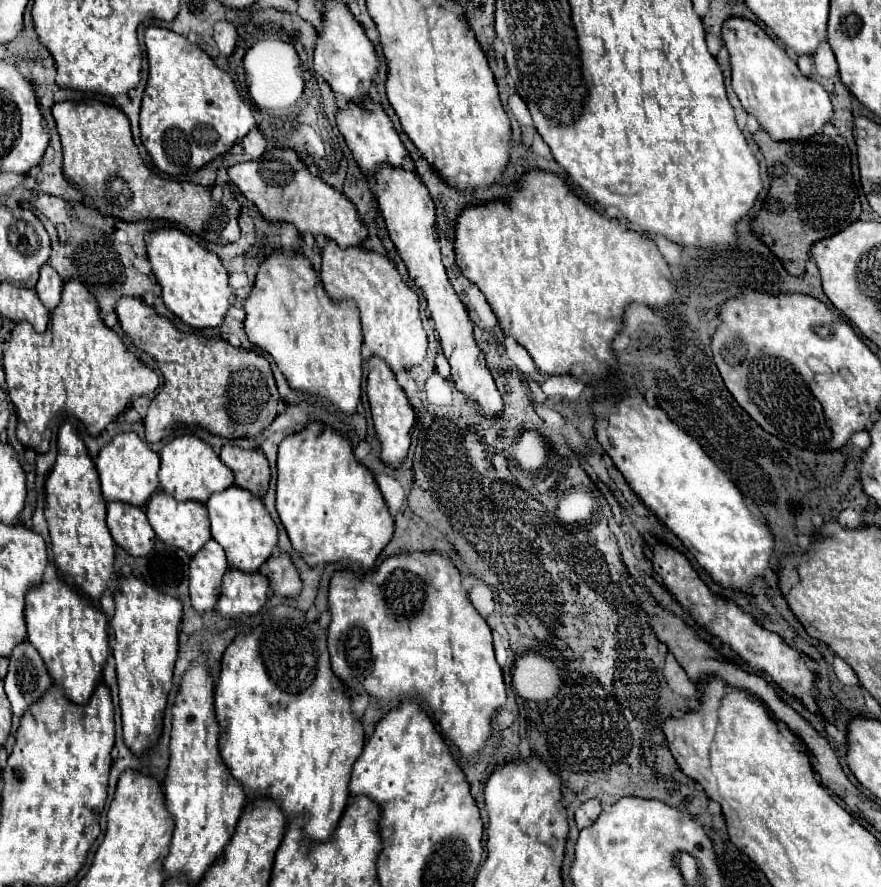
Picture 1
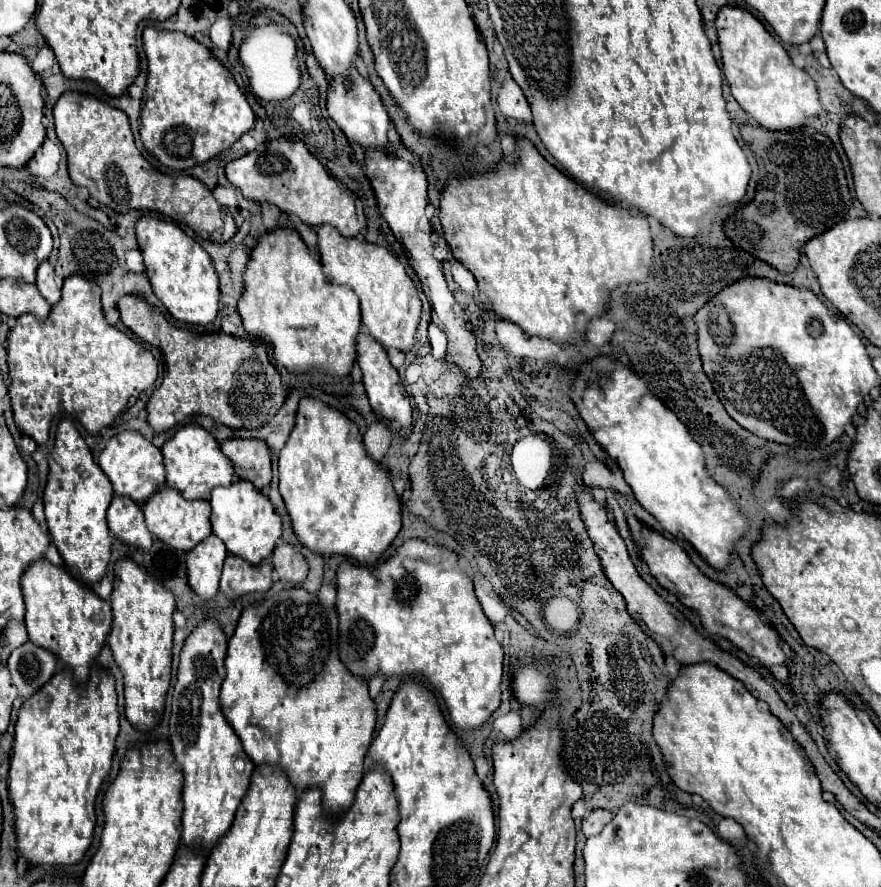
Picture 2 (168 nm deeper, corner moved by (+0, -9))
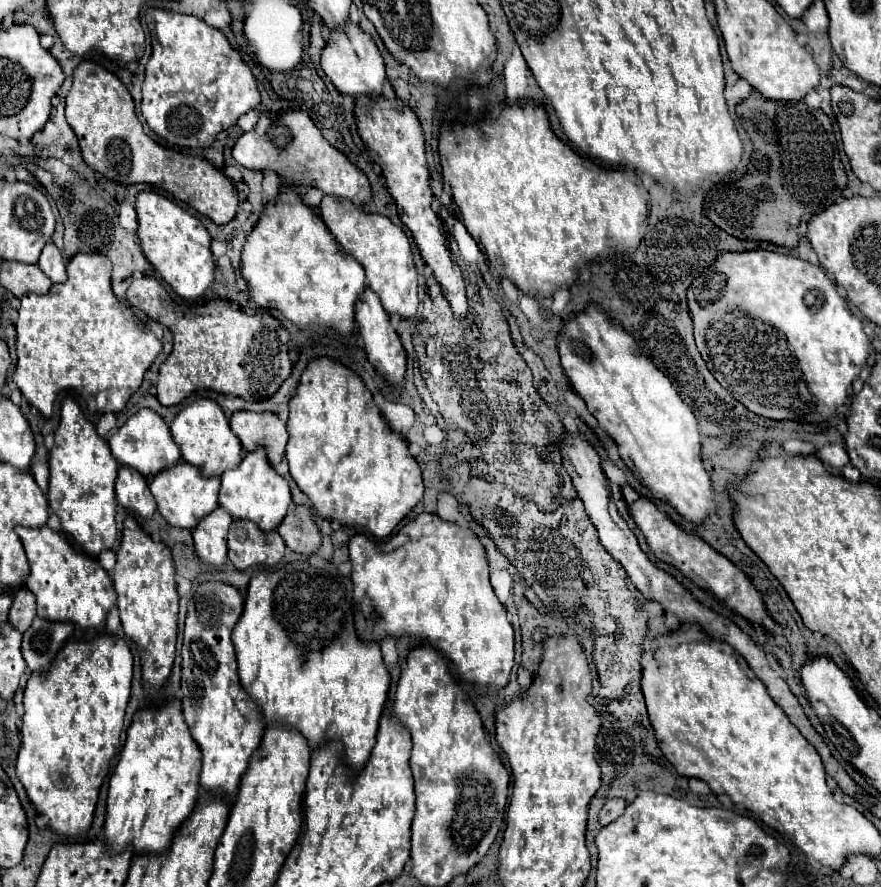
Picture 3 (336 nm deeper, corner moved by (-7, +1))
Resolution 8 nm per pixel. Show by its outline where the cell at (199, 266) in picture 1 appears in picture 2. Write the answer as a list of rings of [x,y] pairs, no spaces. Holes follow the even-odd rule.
[[[142,217],[136,223],[138,245],[144,255],[146,273],[156,297],[164,303],[168,313],[180,321],[190,325],[210,325],[218,315],[220,303],[220,283],[218,273],[212,265],[210,255],[188,237],[176,223],[158,219],[158,217]]]

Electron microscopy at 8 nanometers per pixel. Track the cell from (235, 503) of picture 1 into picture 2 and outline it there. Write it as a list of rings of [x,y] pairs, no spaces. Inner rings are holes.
[[[238,479],[230,487],[216,487],[212,491],[210,505],[212,505],[212,515],[210,515],[212,531],[216,537],[222,539],[230,555],[240,557],[250,565],[258,565],[268,555],[272,555],[272,551],[280,543],[282,523],[270,499],[264,497],[258,489],[254,489],[252,483]]]

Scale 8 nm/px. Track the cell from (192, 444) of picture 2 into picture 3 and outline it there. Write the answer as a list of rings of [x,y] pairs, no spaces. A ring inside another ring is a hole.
[[[201,397],[183,407],[171,423],[171,433],[177,445],[181,447],[183,461],[199,467],[207,477],[221,475],[227,469],[235,469],[243,459],[243,445],[239,437],[235,437],[235,433],[231,431],[223,409],[211,399]]]

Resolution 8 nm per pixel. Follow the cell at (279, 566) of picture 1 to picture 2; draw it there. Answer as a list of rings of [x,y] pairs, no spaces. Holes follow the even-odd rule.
[[[280,543],[268,557],[268,561],[272,563],[276,577],[284,581],[288,587],[302,585],[302,581],[308,575],[308,565],[304,557],[288,543]]]

